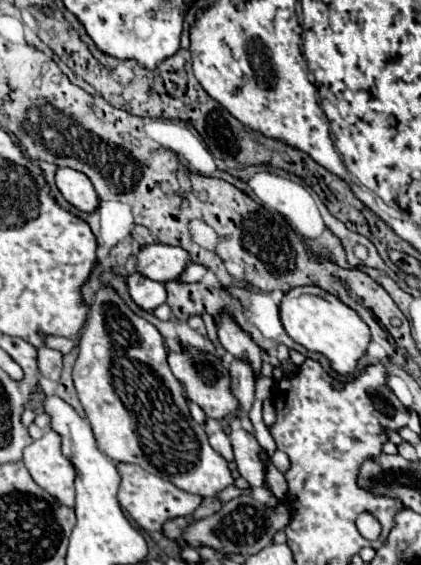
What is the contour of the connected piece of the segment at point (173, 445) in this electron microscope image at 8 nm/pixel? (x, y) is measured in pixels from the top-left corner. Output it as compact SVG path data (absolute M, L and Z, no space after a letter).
M102 287L90 307L90 317L80 337L80 353L72 371L78 399L84 407L86 419L94 429L98 449L106 457L116 463L140 465L142 469L170 481L186 493L216 497L218 491L232 485L232 473L226 459L210 447L204 427L192 419L188 399L182 393L182 383L172 375L166 357L168 351L158 329L130 311L112 289Z

